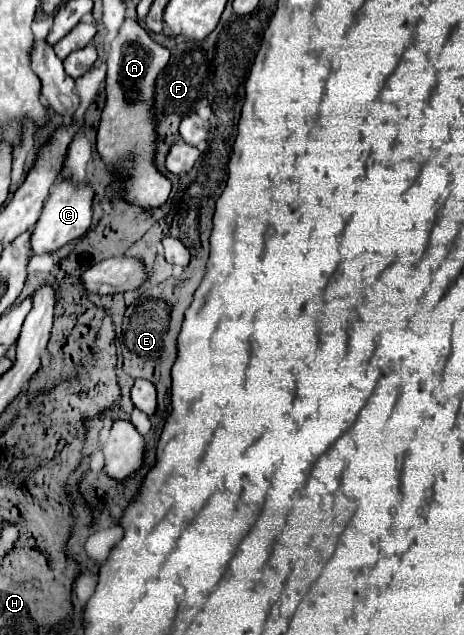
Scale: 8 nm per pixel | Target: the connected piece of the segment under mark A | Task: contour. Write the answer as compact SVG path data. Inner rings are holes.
M124 19L118 35L110 43L108 51L108 77L106 77L106 107L102 111L102 121L98 129L98 153L104 159L104 163L114 163L118 167L124 167L122 163L126 161L128 167L128 177L124 179L126 185L126 199L134 205L140 207L160 207L170 193L170 181L158 173L156 165L152 163L154 157L154 115L152 115L152 105L154 105L154 79L156 75L166 67L170 59L170 51L150 39L146 29L134 21L134 19Z

